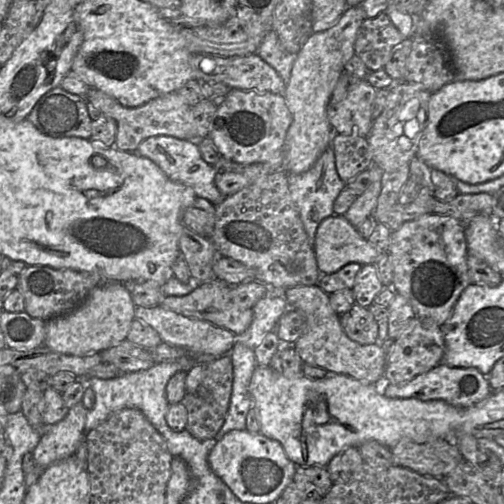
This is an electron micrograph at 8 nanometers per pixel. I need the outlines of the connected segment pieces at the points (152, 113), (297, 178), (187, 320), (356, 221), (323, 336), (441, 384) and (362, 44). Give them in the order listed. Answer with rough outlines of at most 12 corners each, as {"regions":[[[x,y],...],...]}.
{"regions":[[[91,88],[87,101],[117,123],[117,149],[152,136],[198,145],[192,109],[171,92],[125,107]],[[331,146],[301,174],[289,173],[292,199],[314,246],[347,183]],[[161,305],[137,306],[135,318],[161,342],[205,364],[228,354],[235,334]],[[371,165],[371,184],[343,215],[354,227],[373,215],[384,171]],[[319,285],[284,290],[307,327],[293,344],[304,363],[364,383],[385,378],[380,344],[344,332]],[[440,363],[406,384],[387,383],[389,398],[443,400],[470,407],[492,388],[474,367]],[[386,12],[366,18],[355,55],[381,70],[404,39]]]}

